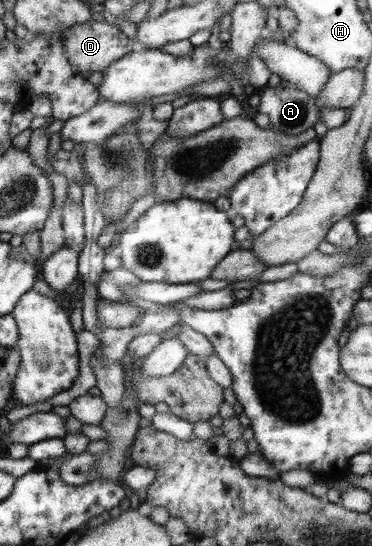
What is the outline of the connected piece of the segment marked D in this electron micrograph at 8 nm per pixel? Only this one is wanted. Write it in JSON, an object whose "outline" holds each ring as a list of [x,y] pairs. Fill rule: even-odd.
{"outline":[[[90,19],[87,22],[70,26],[62,32],[62,44],[64,44],[67,61],[85,79],[89,77],[89,73],[103,73],[109,65],[117,63],[122,56],[141,48],[134,38],[127,37],[115,24],[107,23],[107,19],[105,22]]]}

